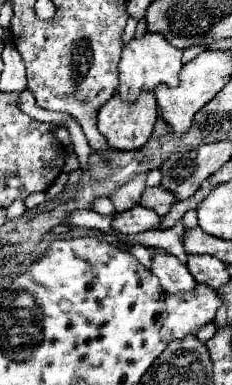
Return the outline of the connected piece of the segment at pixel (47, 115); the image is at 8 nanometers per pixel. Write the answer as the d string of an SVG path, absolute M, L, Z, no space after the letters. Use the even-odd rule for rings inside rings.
M23 90L21 96L19 96L19 108L25 114L29 114L29 116L41 120L41 122L57 122L57 118L61 118L61 112L47 112L47 110L39 108L33 100L33 94L27 92L27 90Z

